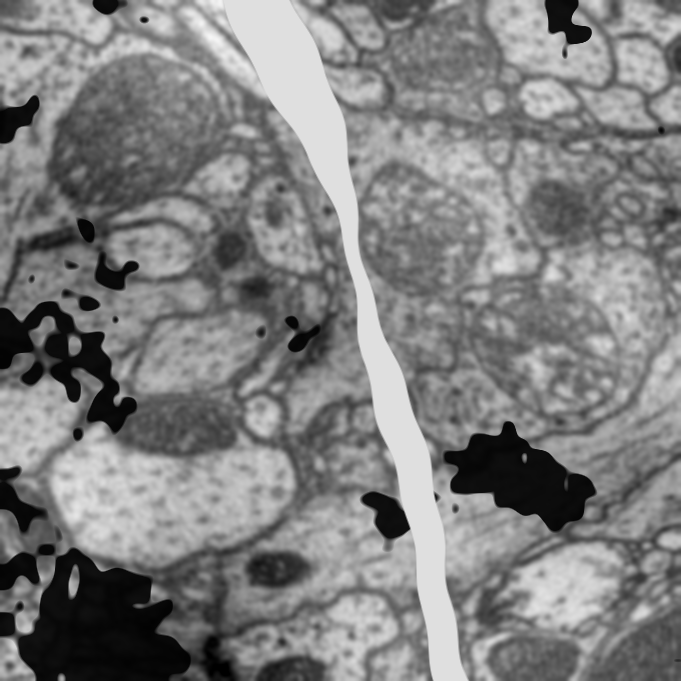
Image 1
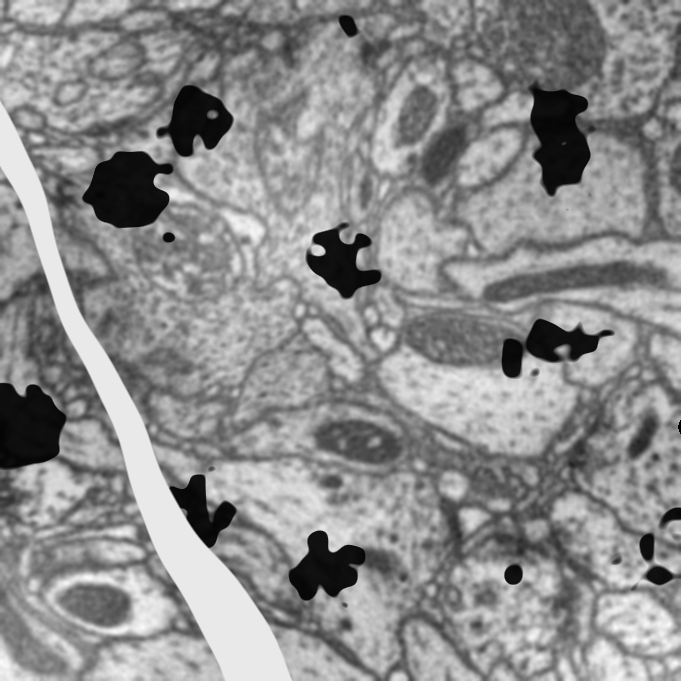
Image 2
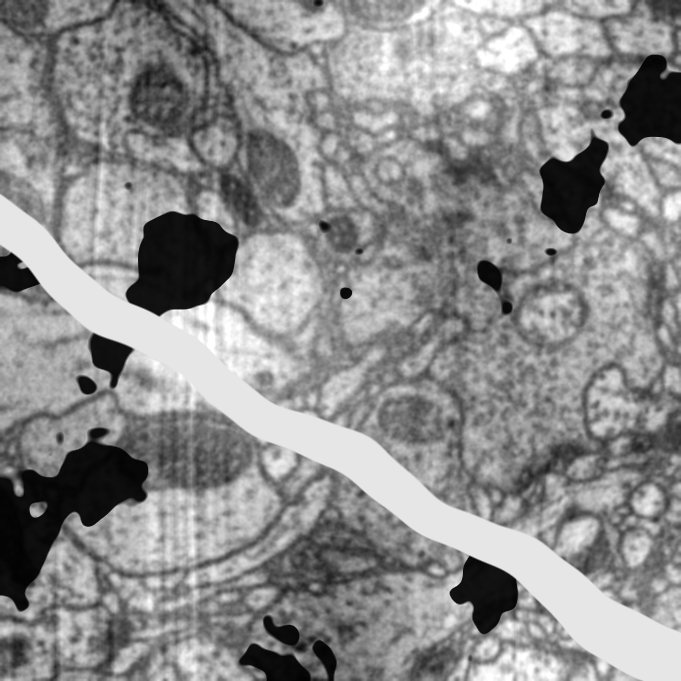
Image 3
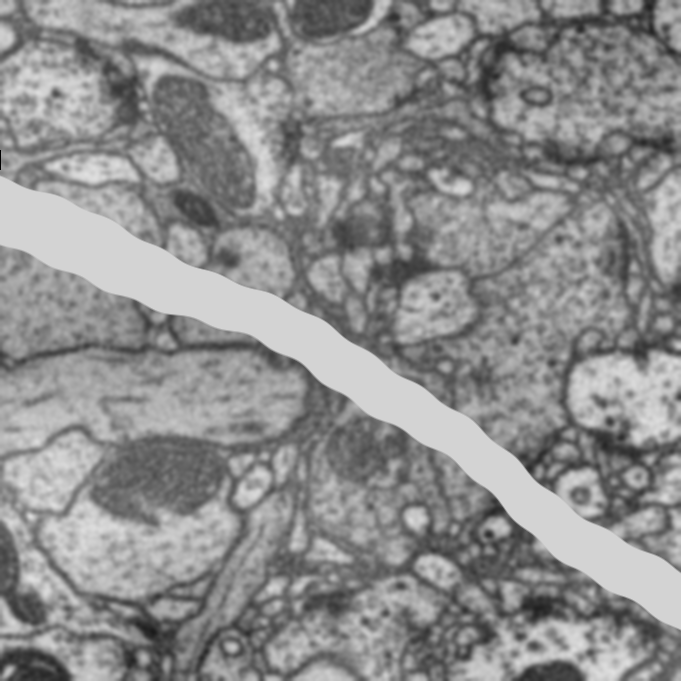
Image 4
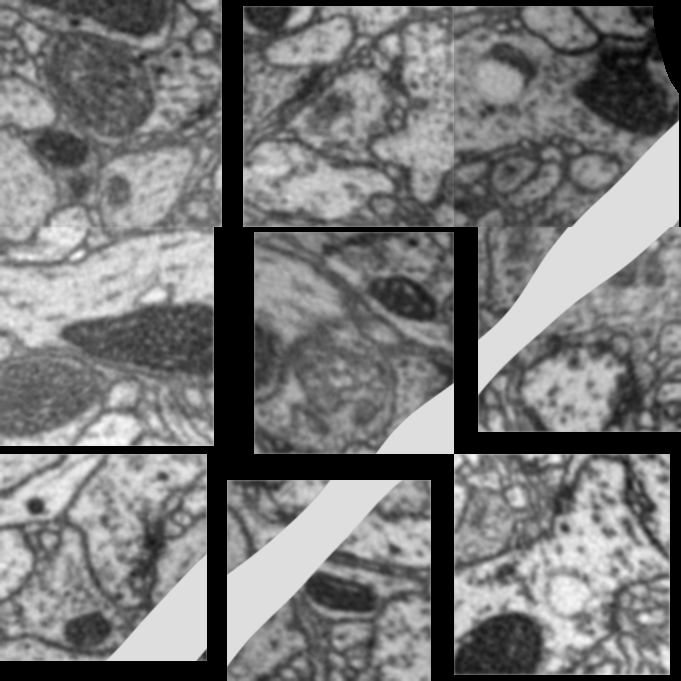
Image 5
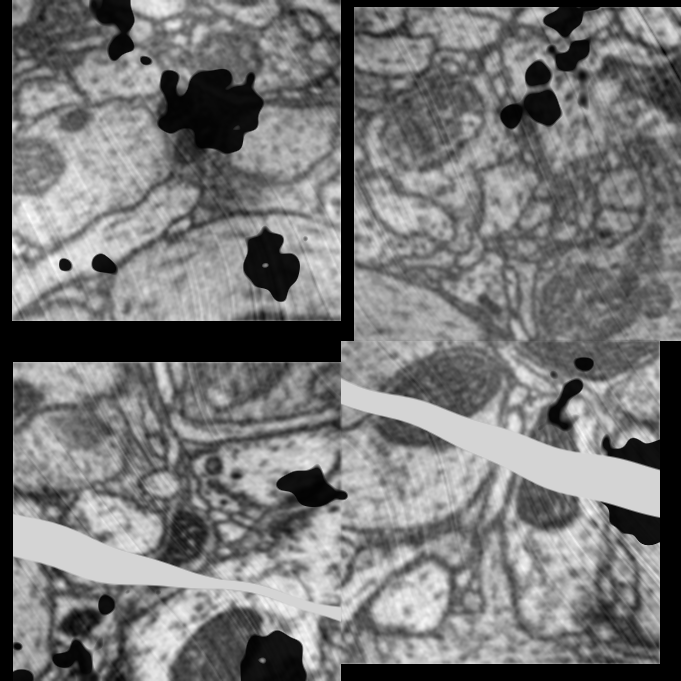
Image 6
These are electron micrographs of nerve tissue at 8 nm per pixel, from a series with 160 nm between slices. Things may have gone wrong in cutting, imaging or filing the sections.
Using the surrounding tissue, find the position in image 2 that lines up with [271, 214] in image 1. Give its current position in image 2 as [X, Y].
[412, 124]

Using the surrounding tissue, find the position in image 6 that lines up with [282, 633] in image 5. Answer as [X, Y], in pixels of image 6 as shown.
[37, 666]

